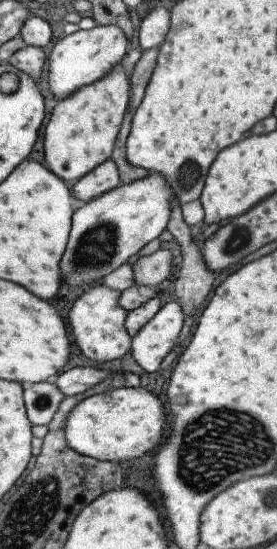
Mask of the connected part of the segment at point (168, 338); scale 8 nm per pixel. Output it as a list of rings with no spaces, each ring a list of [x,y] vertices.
[[[177,302],[163,304],[149,322],[130,338],[133,360],[146,373],[156,372],[159,364],[172,350],[184,320]]]

